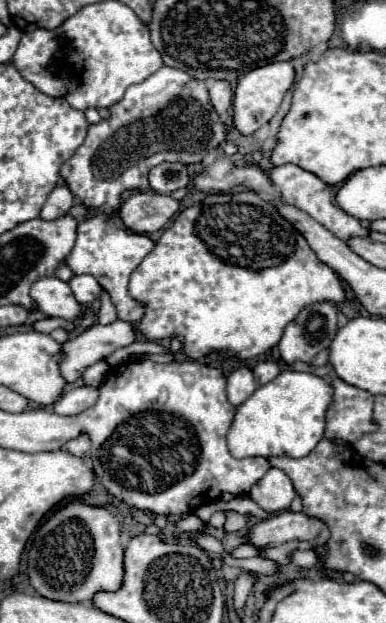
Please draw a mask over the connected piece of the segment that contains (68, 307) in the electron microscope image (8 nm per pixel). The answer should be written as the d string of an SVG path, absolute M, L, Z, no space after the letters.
M42 277L30 289L32 299L46 317L76 321L82 317L82 305L76 301L68 283L56 277Z

